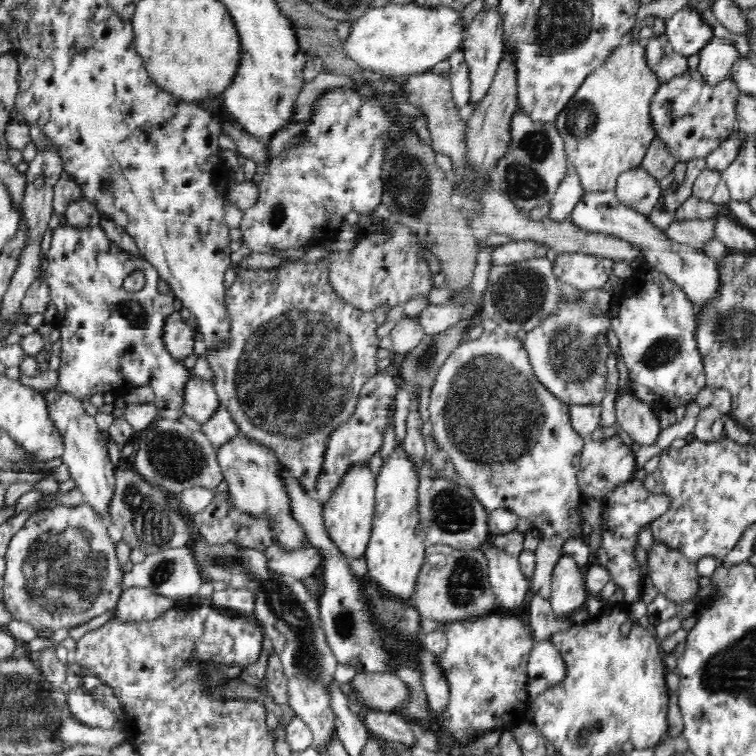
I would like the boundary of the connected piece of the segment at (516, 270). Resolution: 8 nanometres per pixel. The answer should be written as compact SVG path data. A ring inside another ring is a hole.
M549 256L521 260L512 264L494 265L489 270L489 274L482 297L483 316L494 320L502 330L514 337L519 329L528 332L540 326L544 318L556 312L556 306L563 297L558 291Z

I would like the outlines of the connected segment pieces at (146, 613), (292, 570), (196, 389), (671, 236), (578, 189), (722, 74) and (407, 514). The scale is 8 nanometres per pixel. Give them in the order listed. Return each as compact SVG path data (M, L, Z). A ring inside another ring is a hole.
M131 587L121 593L113 618L148 622L175 606L176 601L160 596L151 589Z
M276 544L268 547L264 553L268 568L276 574L289 575L297 580L317 574L321 561L317 548L309 545L303 549L286 550Z
M192 376L184 389L183 412L203 425L219 408L219 395L212 380Z
M715 218L704 220L674 220L664 229L664 235L672 242L680 245L689 245L702 250L714 237Z
M569 166L564 178L557 186L556 194L550 201L550 212L546 219L561 221L569 219L572 209L584 194L584 187L580 184L580 177L576 174L576 169Z
M715 37L700 50L697 70L708 83L718 83L726 78L738 57L738 49L731 40Z
M400 448L400 452L394 452L392 458L383 464L375 480L375 514L365 552L367 574L392 597L412 600L428 546L418 513L418 469L408 461L406 451Z

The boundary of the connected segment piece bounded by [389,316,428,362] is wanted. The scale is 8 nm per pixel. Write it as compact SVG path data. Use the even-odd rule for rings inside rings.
M402 318L395 324L394 328L390 331L390 340L392 340L391 358L394 362L410 352L422 338L427 338L422 325L417 318L406 319Z

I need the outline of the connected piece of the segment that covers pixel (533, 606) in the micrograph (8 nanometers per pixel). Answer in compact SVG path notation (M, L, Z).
M532 594L528 604L528 620L534 642L549 640L554 632L568 630L567 622L558 621L552 610L550 601Z

